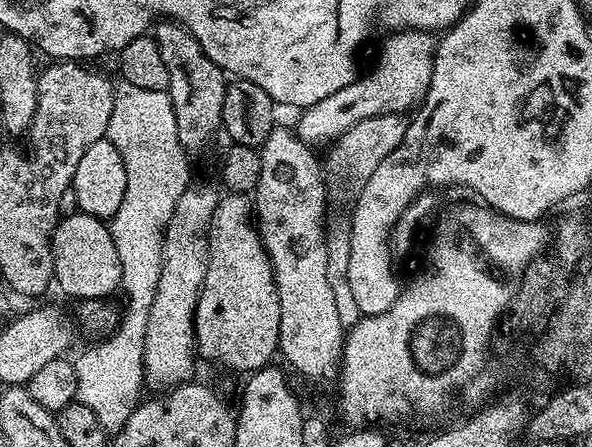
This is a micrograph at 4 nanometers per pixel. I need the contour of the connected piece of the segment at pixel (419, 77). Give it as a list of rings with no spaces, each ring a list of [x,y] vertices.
[[[399,29],[389,36],[391,37],[382,46],[374,72],[366,77],[357,77],[348,86],[336,90],[299,113],[300,118],[295,122],[294,129],[307,145],[329,145],[364,118],[380,114],[404,114],[425,100],[434,69],[435,37],[429,32],[414,29]]]

